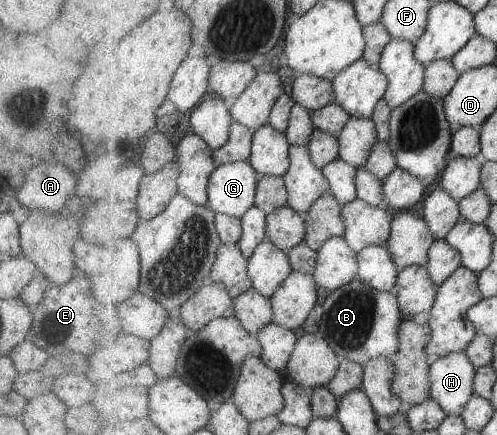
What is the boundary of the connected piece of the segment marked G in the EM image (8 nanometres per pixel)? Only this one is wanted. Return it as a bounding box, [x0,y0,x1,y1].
[209,161,262,219]

